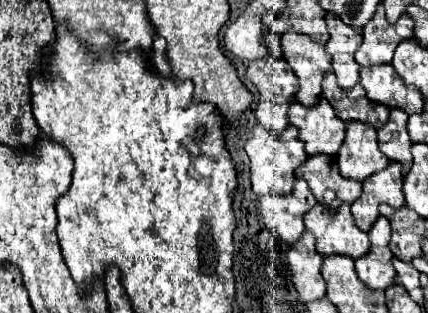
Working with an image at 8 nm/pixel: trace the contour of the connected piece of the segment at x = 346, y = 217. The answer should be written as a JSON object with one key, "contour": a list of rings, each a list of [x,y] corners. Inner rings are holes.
{"contour":[[[315,204],[313,210],[305,214],[305,228],[315,236],[321,256],[341,254],[357,260],[369,252],[369,238],[355,226],[347,204],[339,208]]]}

